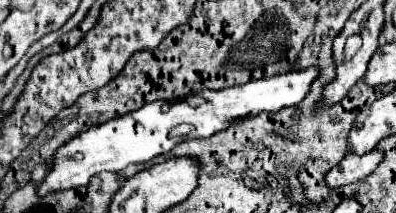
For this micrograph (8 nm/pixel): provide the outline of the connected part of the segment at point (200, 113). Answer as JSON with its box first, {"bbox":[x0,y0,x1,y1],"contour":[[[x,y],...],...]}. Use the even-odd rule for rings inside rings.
{"bbox":[38,67,320,195],"contour":[[[308,67],[302,71],[288,71],[282,75],[274,75],[260,81],[248,81],[244,85],[234,85],[220,91],[204,89],[196,97],[186,99],[172,99],[172,101],[154,101],[146,103],[142,109],[132,111],[128,115],[122,115],[118,119],[112,119],[100,127],[92,127],[78,137],[74,137],[70,143],[60,147],[54,155],[50,173],[40,183],[38,195],[46,195],[52,191],[66,191],[66,189],[78,189],[88,185],[88,181],[102,173],[102,171],[122,171],[128,165],[134,163],[146,163],[162,153],[168,153],[174,145],[186,139],[200,139],[210,137],[222,129],[228,129],[232,121],[244,119],[248,115],[258,115],[262,111],[280,111],[290,105],[298,105],[310,91],[310,85],[318,79],[320,71],[318,67]],[[178,125],[190,125],[190,131],[186,135],[170,135],[170,131]],[[80,153],[84,157],[84,165],[70,165],[70,159]]]}

